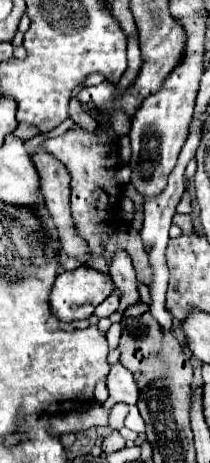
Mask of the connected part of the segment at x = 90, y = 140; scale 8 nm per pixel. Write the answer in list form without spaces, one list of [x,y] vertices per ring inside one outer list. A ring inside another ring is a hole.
[[[74,123],[74,127],[68,129],[64,135],[60,135],[56,139],[46,139],[42,145],[54,157],[58,157],[70,171],[72,219],[74,219],[76,233],[86,241],[90,253],[106,259],[110,265],[118,251],[126,251],[134,263],[138,283],[150,285],[152,283],[152,265],[148,261],[148,253],[144,251],[140,231],[132,229],[130,223],[122,223],[120,211],[116,215],[116,209],[118,209],[120,197],[122,197],[120,183],[116,181],[116,173],[120,169],[118,143],[114,139],[110,139],[106,135],[106,131],[100,127],[92,133],[88,133],[80,125]],[[116,225],[120,225],[120,227],[116,227]]]

